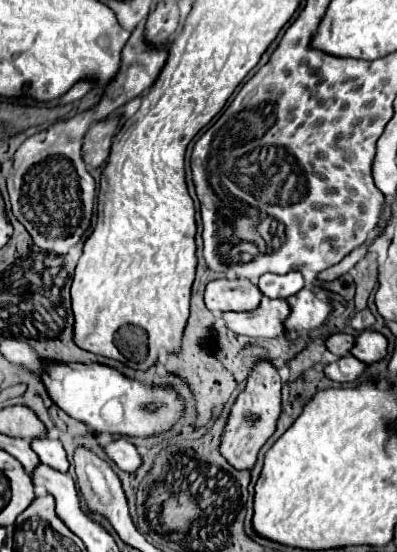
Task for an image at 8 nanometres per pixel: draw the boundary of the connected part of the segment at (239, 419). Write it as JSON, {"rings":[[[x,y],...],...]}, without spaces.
{"rings":[[[257,360],[249,372],[245,390],[237,396],[227,416],[227,424],[223,428],[221,444],[219,444],[221,456],[235,470],[251,470],[257,462],[257,454],[261,446],[275,432],[279,414],[281,414],[281,378],[277,374],[277,368],[269,360]]]}

